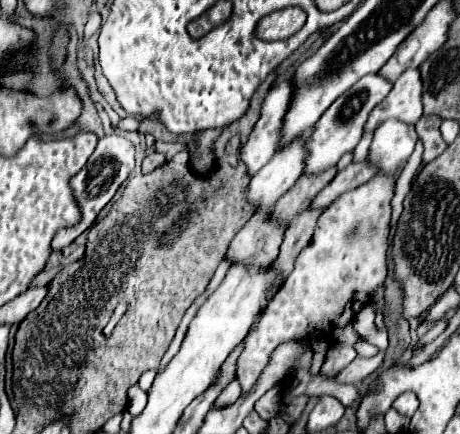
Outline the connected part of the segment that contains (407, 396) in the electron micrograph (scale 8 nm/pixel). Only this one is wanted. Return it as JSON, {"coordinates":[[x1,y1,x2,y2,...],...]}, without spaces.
{"coordinates":[[403,393,403,395,399,395,397,399,395,399,395,403,393,403,393,409,397,409,397,413,399,415,403,415,403,417,413,417,413,413,417,411,417,407,419,407,419,401,417,401,417,397,413,395,413,393]]}

